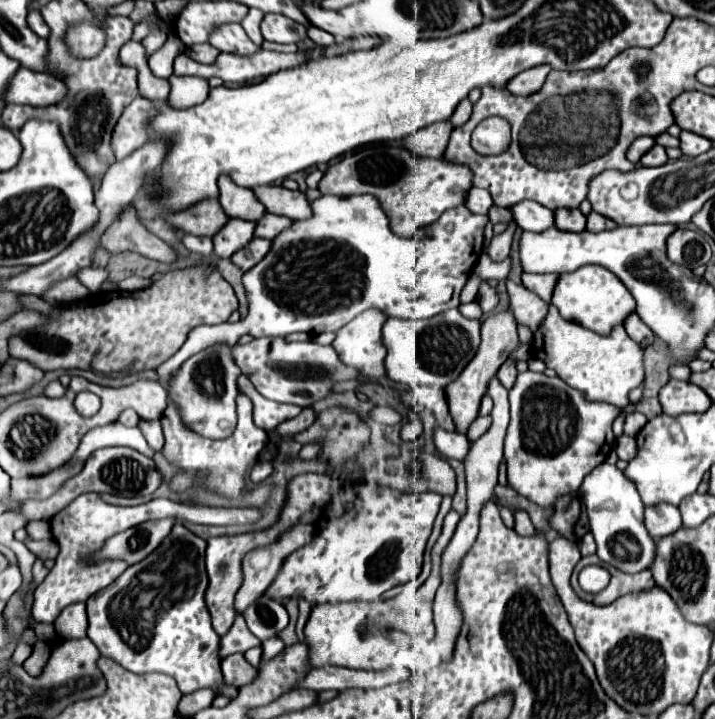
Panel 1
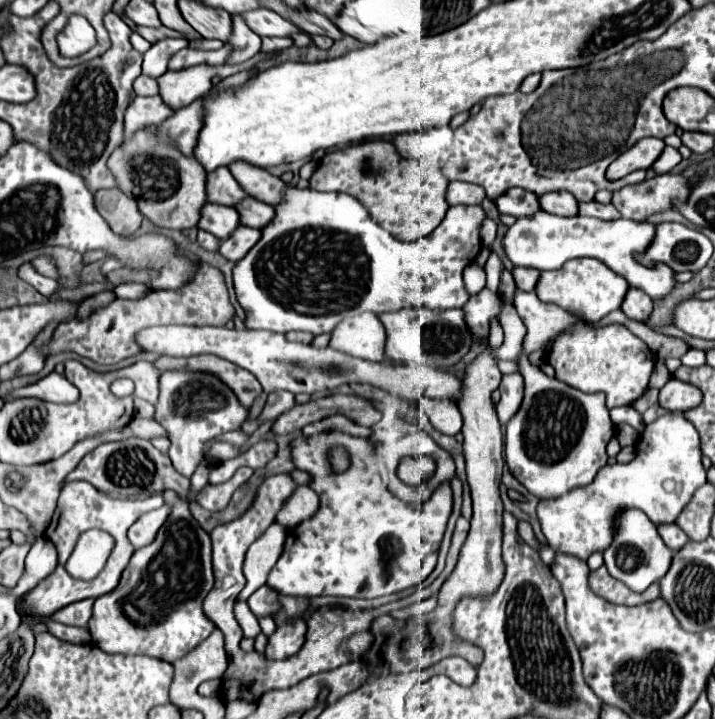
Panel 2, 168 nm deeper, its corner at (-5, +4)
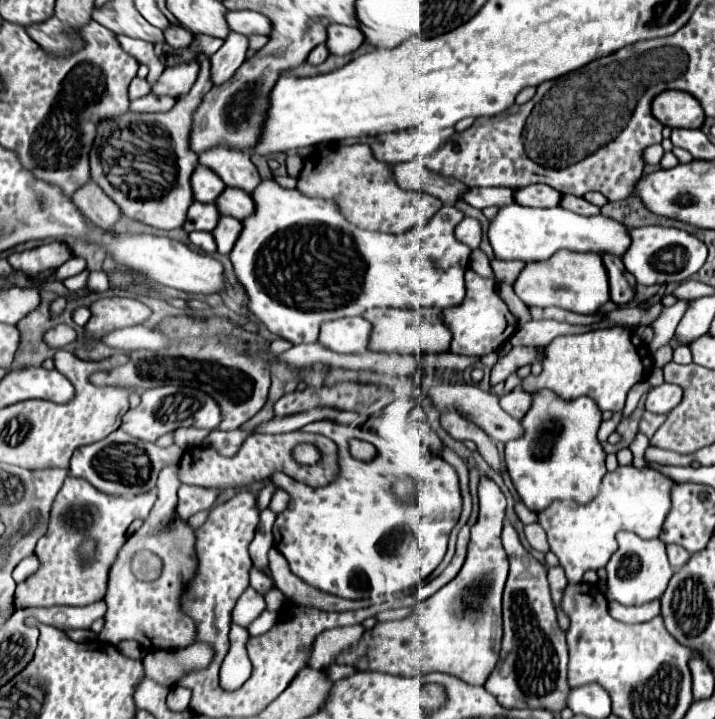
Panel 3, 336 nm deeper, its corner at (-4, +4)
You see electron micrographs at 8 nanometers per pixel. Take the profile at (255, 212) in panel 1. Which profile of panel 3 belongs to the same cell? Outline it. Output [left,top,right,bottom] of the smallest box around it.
[191,165,225,203]

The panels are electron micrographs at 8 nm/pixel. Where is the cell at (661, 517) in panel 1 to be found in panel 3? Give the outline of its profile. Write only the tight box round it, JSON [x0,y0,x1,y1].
[667,545,691,571]

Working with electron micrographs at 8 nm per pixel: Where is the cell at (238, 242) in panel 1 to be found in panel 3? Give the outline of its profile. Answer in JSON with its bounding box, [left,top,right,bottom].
[183,203,219,233]

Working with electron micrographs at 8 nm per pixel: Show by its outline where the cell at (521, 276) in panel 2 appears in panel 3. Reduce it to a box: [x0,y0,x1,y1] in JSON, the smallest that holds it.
[491,259,525,285]

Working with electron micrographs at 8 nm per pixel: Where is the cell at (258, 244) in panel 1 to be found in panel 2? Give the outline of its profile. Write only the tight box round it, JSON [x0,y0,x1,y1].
[218,225,260,261]

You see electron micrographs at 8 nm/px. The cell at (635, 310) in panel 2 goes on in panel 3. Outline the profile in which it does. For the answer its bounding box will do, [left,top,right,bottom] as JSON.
[603,255,637,305]

